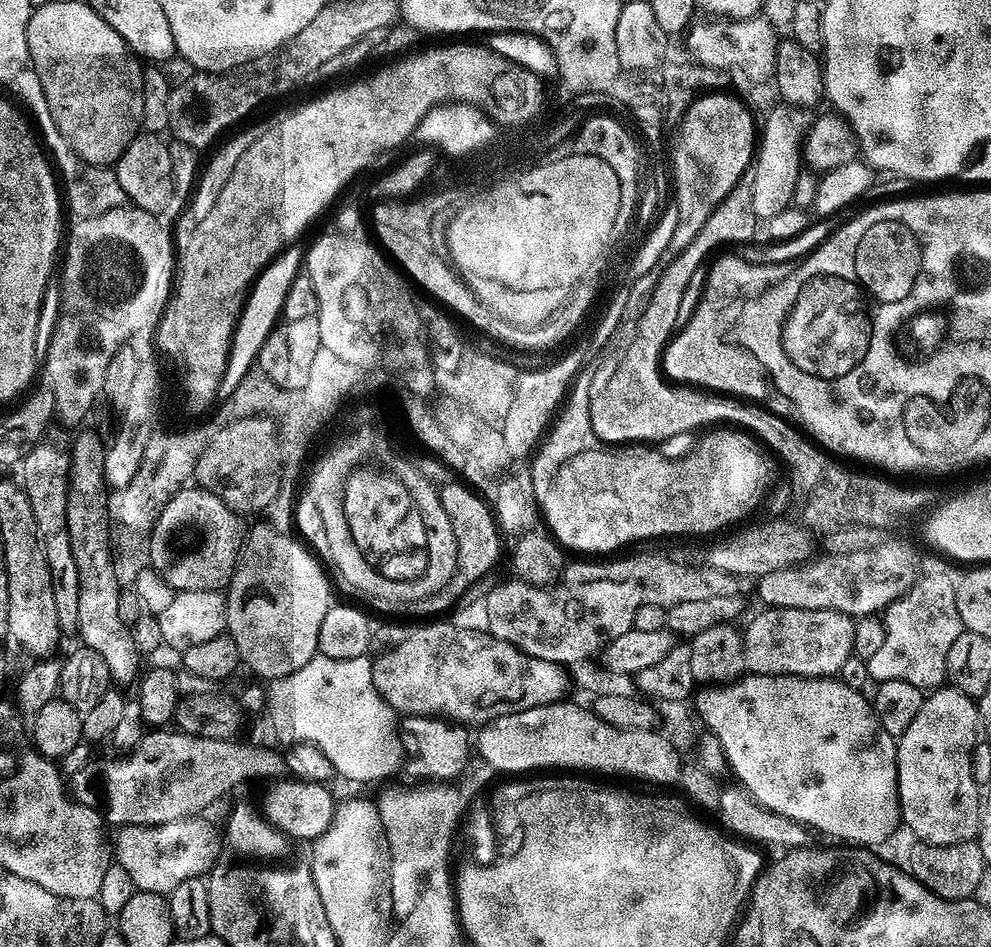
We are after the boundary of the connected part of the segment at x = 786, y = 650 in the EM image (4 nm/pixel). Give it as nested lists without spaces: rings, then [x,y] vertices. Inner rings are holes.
[[[765,607],[764,612],[760,612],[748,624],[748,629],[743,629],[742,635],[744,638],[744,667],[749,673],[757,676],[827,676],[835,677],[836,672],[848,659],[853,659],[854,653],[854,630],[856,629],[856,620],[851,616],[847,616],[844,612],[839,612],[834,608],[828,610],[798,610],[797,608],[769,608]]]

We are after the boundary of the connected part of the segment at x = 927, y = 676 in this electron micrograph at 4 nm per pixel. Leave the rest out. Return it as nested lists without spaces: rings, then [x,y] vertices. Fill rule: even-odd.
[[[948,572],[917,575],[916,581],[901,593],[882,613],[885,638],[882,647],[866,662],[873,681],[910,682],[921,690],[935,690],[945,683],[946,654],[954,646],[958,634],[965,631],[958,614],[956,580]]]

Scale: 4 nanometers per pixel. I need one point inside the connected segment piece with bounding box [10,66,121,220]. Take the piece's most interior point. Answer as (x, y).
(84, 190)

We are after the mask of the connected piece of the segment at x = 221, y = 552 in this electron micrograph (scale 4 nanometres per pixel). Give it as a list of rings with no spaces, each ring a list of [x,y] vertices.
[[[199,486],[180,487],[160,511],[149,539],[150,567],[177,592],[227,589],[242,551],[241,517]]]

